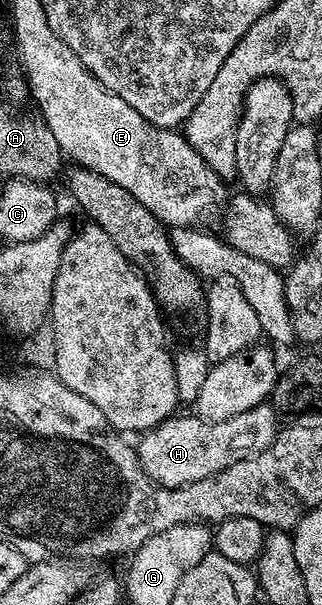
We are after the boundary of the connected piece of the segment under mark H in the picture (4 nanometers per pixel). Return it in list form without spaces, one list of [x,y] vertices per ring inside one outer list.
[[[269,402],[251,410],[243,410],[243,414],[235,414],[235,418],[214,424],[196,414],[181,415],[174,414],[149,429],[138,439],[141,441],[136,441],[135,444],[143,470],[165,488],[182,488],[203,478],[217,476],[227,470],[227,466],[243,462],[243,458],[251,458],[267,450],[279,431],[279,413]]]

